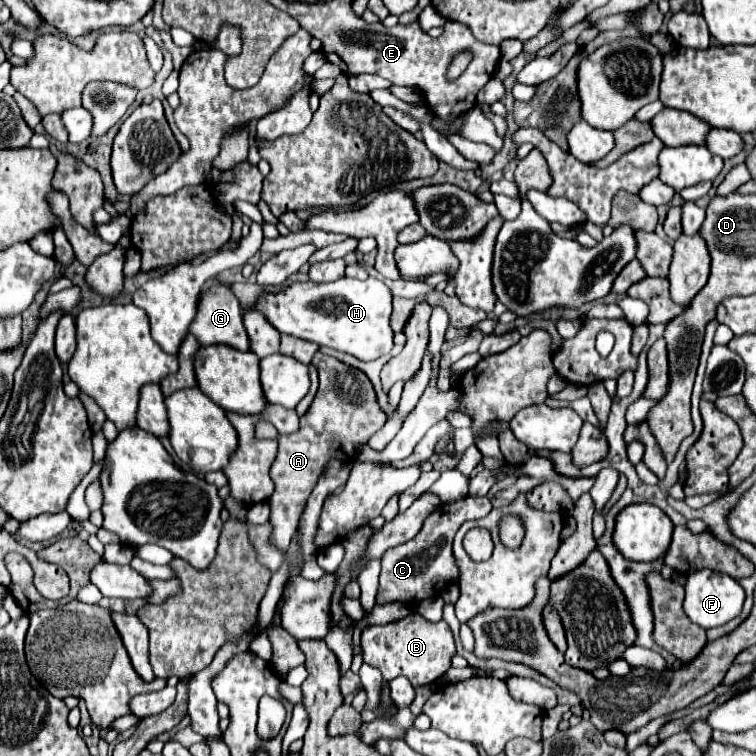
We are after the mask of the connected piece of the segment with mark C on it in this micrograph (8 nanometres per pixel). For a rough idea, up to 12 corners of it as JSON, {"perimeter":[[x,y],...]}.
{"perimeter":[[440,504],[382,556],[378,604],[438,596],[460,574],[452,540],[492,510]]}

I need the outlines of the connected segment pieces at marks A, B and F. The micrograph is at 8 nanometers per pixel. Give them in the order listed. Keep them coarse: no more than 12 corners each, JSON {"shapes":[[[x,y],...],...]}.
{"shapes":[[[314,354],[320,388],[278,440],[268,500],[284,552],[326,462],[388,420],[364,372]],[[418,612],[368,626],[364,662],[426,686],[456,654],[448,624]],[[688,574],[682,608],[706,630],[738,616],[744,590],[734,578]]]}

